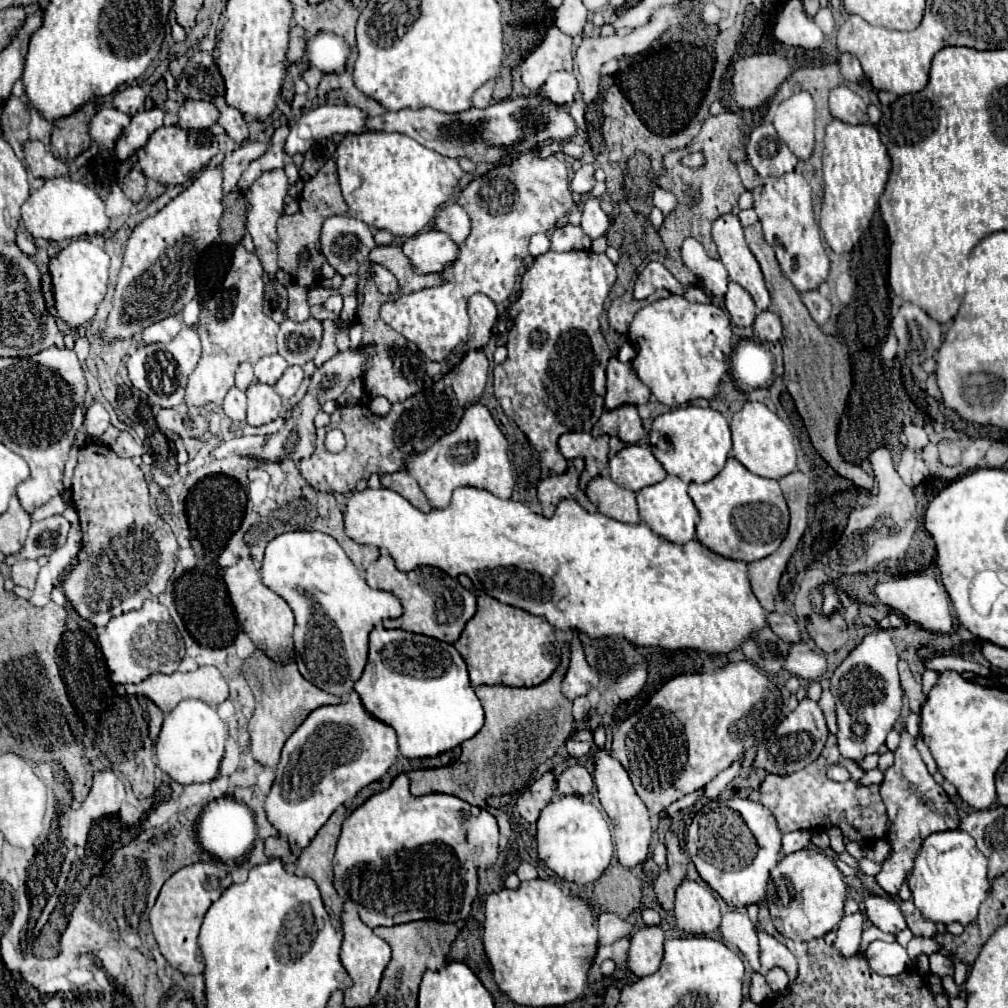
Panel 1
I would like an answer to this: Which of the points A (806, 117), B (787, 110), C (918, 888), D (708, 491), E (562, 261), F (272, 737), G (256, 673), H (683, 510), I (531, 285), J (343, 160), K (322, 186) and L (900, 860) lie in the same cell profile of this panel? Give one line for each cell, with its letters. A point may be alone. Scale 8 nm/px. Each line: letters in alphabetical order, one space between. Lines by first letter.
A B
C
D
E I
F G
H
J
K
L

